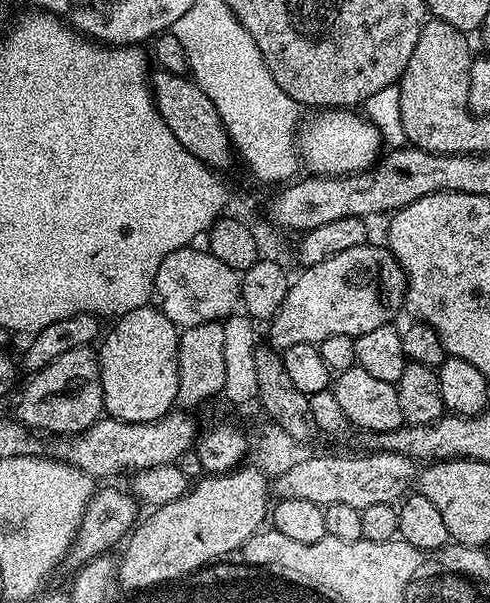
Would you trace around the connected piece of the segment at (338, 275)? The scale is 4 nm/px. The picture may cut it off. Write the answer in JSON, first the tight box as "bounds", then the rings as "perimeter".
{"bounds":[269,245,406,352],"perimeter":[[[385,245],[357,246],[345,252],[336,252],[315,266],[305,267],[299,278],[295,277],[288,288],[288,296],[284,296],[284,304],[280,304],[280,312],[269,319],[269,345],[281,352],[292,348],[294,344],[315,344],[328,340],[328,336],[348,336],[358,338],[364,332],[372,332],[381,326],[389,326],[395,321],[398,313],[403,313],[406,301],[406,273],[394,258],[394,253]]]}

